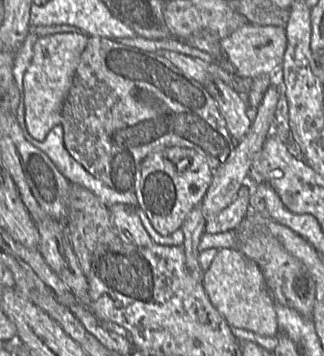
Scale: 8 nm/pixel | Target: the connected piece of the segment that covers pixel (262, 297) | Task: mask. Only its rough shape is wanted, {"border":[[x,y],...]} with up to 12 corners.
{"border":[[222,248],[203,287],[229,325],[273,337],[275,300],[259,266]]}

